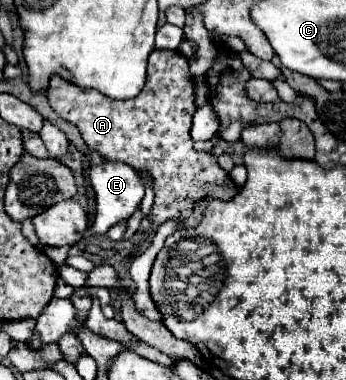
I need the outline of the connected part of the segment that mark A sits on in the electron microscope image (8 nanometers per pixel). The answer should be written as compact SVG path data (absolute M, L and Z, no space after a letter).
M157 49L149 55L149 59L151 61L147 67L145 89L135 99L113 101L95 89L79 89L75 85L63 81L57 75L51 77L51 81L49 81L47 99L53 107L53 111L61 119L73 123L79 129L83 141L87 143L87 147L91 151L99 153L105 161L127 163L135 171L147 173L151 177L153 191L155 191L155 203L153 203L153 209L149 215L153 233L157 231L159 225L163 225L169 219L177 221L181 229L189 229L189 227L195 227L203 219L203 213L213 199L225 201L229 197L235 197L239 187L229 177L229 173L217 165L215 155L199 155L193 149L189 131L191 131L191 117L197 107L195 107L195 77L189 73L189 59L177 51L157 51Z

